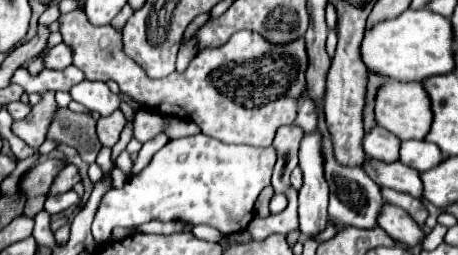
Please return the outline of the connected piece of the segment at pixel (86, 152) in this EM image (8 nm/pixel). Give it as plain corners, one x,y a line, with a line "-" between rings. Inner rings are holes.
59,109
59,113
55,115
55,121
49,127
47,137
59,143
67,143
75,149
81,149
81,159
91,165
101,149
101,143
95,133
95,123
97,121
91,115

